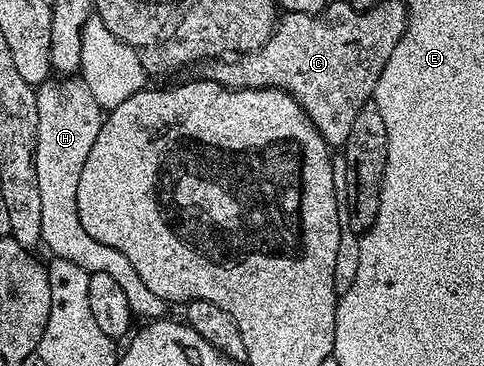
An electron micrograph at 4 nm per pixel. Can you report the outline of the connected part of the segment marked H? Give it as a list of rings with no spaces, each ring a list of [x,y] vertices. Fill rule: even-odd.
[[[66,77],[62,83],[47,81],[37,88],[36,113],[38,114],[38,140],[34,146],[36,161],[36,181],[40,185],[40,229],[42,243],[51,252],[51,256],[72,261],[72,265],[80,265],[80,269],[91,273],[108,273],[124,289],[128,297],[131,316],[142,318],[142,321],[157,321],[167,318],[168,304],[156,297],[148,285],[140,278],[140,273],[124,253],[116,253],[116,249],[108,249],[108,245],[100,245],[96,237],[88,237],[84,233],[84,225],[80,225],[80,213],[76,213],[76,185],[80,185],[80,173],[84,169],[84,161],[88,161],[88,152],[96,137],[100,137],[104,108],[92,97],[88,85],[81,78]]]

